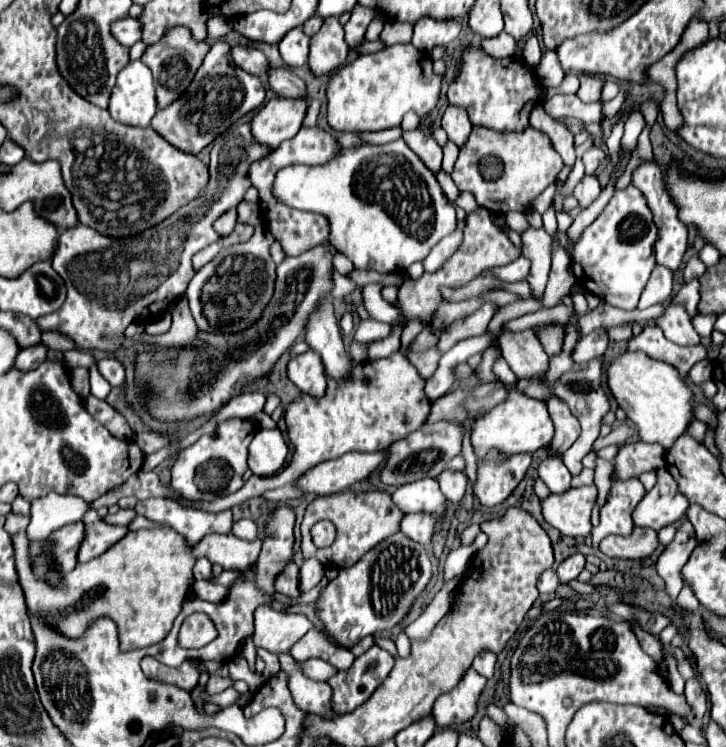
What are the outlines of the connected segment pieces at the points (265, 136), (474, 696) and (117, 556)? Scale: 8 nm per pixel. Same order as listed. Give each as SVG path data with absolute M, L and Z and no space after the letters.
M272 98L264 104L250 122L250 130L256 142L266 144L268 148L280 146L284 140L294 138L306 116L308 102L304 98Z
M466 670L464 678L450 692L442 694L432 710L438 728L448 728L462 724L476 714L476 702L486 686L486 678L476 674L476 670Z
M10 512L4 526L14 542L16 570L24 590L28 614L44 618L66 638L80 638L96 618L112 618L118 626L122 650L154 646L166 638L174 618L180 614L182 602L193 591L192 569L198 558L208 558L210 562L220 564L224 570L244 572L256 562L262 546L260 540L246 542L234 534L208 534L194 547L188 547L183 536L176 534L172 528L136 530L128 532L120 542L116 542L98 558L86 564L78 564L64 576L64 584L50 586L40 578L34 578L30 572L26 538L28 522L28 516Z

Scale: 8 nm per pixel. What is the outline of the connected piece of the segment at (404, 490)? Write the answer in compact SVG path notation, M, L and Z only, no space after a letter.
M422 478L416 482L404 484L404 486L396 488L396 492L392 494L392 500L404 514L426 512L426 514L438 516L434 532L440 530L448 500L444 500L444 494L440 492L436 478Z

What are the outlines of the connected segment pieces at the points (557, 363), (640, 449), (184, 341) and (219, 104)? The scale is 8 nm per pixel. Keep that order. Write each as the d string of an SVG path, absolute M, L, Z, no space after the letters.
M572 316L570 322L566 324L566 332L564 332L564 344L562 350L554 356L550 356L548 362L548 370L544 374L532 376L532 378L520 378L516 380L516 390L532 396L540 402L546 402L550 396L560 398L562 402L568 404L568 408L572 410L572 414L580 420L582 424L582 432L580 438L566 450L562 452L562 462L568 466L568 470L572 472L572 476L580 474L582 470L582 458L592 450L594 440L600 436L600 426L602 426L602 418L608 414L610 410L610 392L606 388L606 380L604 380L604 358L592 358L592 362L584 362L578 364L572 360L572 350L576 348L576 342L582 338L580 328L578 328L578 318Z
M642 440L638 442L628 442L620 448L616 460L614 460L614 474L622 480L636 478L642 472L658 470L666 466L664 462L666 450L656 444L646 444Z
M180 296L176 302L169 307L169 312L172 315L172 325L170 330L162 336L148 336L142 334L144 342L150 344L158 344L158 346L194 346L196 340L196 322L190 314L190 306L188 306L188 298Z
M216 42L212 44L208 56L198 68L188 92L168 108L158 110L156 116L152 118L152 128L178 150L188 154L198 154L218 134L226 132L232 122L236 122L240 116L248 114L250 110L258 108L264 102L264 98L266 98L266 90L260 78L240 70L232 62L228 42Z

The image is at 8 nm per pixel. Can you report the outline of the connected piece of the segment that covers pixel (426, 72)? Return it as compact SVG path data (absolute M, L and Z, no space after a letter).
M412 44L386 46L374 54L358 56L354 62L344 64L328 78L328 124L340 132L372 132L400 126L408 110L416 110L424 116L436 106L440 84L442 76L434 74L430 56L416 50Z

